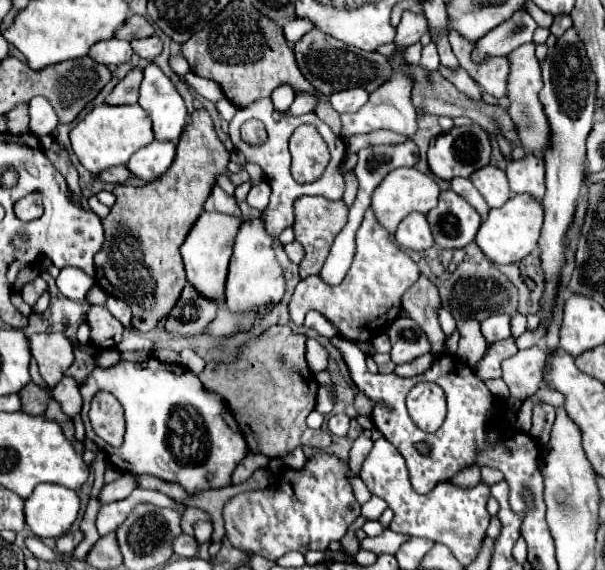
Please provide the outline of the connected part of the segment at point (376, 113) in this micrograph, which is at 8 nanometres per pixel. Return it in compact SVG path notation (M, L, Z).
M394 55L390 61L392 61L392 67L394 67L394 75L384 85L380 85L380 89L376 89L370 95L368 103L362 109L358 109L356 113L342 115L342 137L350 137L350 135L356 135L356 133L370 133L370 131L376 131L376 129L392 129L396 133L412 137L418 131L416 109L410 103L412 83L406 75L406 61L400 55Z

